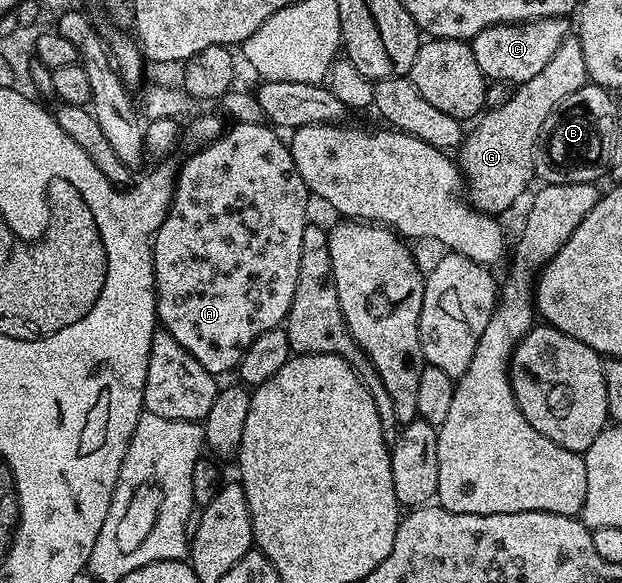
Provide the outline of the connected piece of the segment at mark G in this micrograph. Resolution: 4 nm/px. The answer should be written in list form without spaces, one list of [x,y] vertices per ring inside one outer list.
[[[569,37],[562,41],[558,53],[530,81],[516,87],[514,97],[506,105],[485,110],[475,120],[473,131],[465,134],[459,148],[458,166],[466,180],[466,199],[478,211],[493,217],[499,211],[512,207],[524,195],[524,190],[532,183],[532,173],[536,168],[538,133],[542,121],[550,117],[557,103],[571,99],[578,89],[589,82],[586,57],[582,57],[579,38]]]

